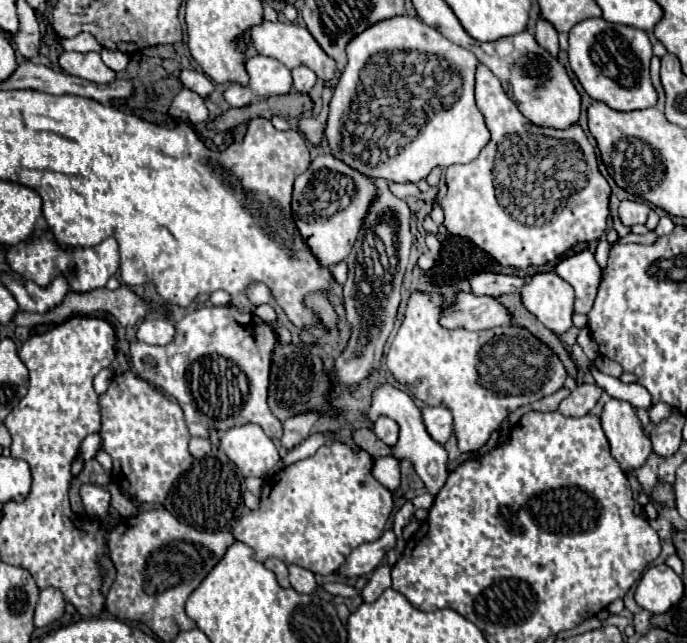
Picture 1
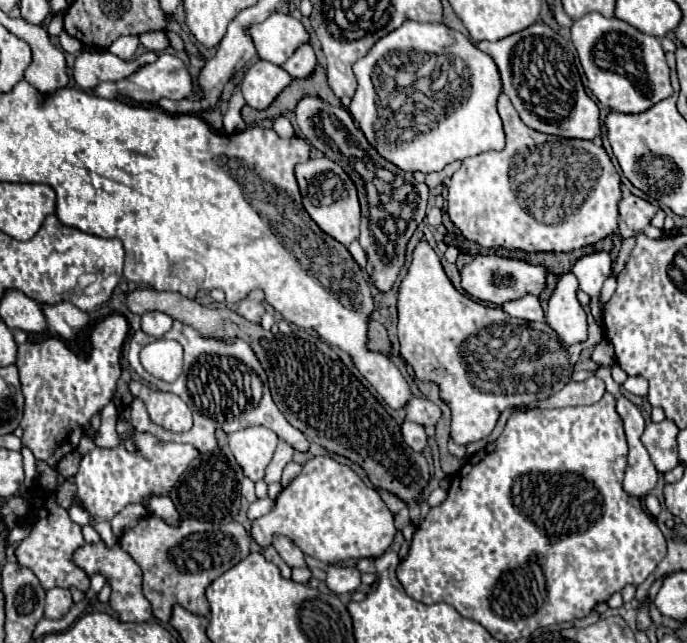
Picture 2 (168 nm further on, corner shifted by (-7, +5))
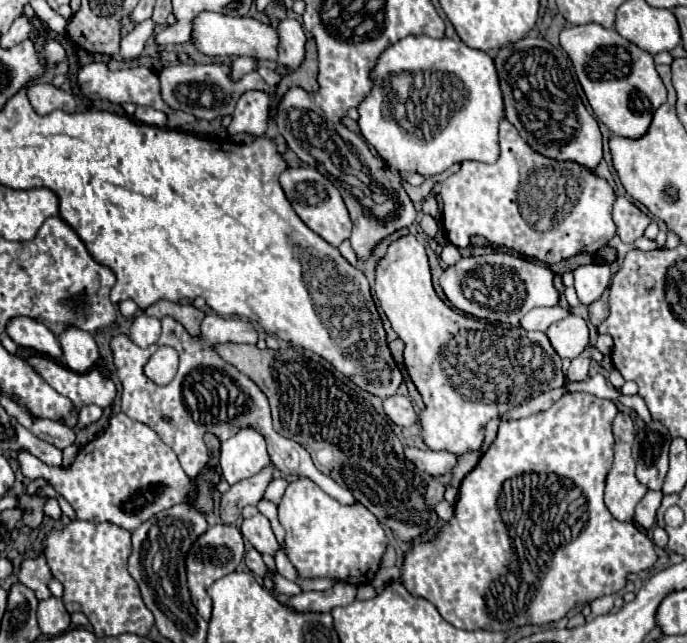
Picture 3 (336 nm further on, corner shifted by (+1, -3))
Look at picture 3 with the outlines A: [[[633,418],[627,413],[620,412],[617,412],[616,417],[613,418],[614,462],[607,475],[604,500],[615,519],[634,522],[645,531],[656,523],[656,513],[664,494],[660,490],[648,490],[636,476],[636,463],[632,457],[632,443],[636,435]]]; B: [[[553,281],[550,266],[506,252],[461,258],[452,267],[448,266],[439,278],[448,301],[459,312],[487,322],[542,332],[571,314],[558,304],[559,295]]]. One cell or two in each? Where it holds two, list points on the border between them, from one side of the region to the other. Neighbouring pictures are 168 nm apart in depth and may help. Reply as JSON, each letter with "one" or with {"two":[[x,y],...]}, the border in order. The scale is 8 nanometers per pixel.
{"A":{"two":[[648,490],[635,505],[634,521]]},"B":{"two":[[558,304],[547,307],[534,306],[519,320],[519,325]]}}

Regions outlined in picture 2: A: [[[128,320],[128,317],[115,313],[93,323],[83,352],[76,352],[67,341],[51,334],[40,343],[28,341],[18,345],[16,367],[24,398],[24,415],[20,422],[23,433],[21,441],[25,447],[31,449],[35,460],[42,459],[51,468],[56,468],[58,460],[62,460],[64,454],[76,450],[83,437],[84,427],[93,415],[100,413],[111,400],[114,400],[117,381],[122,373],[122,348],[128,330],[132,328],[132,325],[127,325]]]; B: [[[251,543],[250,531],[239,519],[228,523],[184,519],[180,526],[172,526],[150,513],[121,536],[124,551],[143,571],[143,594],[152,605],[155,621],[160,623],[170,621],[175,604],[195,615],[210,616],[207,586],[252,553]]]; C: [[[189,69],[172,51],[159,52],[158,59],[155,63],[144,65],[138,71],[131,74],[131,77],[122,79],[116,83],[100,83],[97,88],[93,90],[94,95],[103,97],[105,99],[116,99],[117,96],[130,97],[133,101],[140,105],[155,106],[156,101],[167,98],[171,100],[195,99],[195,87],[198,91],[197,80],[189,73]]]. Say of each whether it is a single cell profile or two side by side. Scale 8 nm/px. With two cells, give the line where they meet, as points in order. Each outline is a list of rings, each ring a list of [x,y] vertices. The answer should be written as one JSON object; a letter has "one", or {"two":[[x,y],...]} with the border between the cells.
{"A":"one","B":"one","C":"one"}

